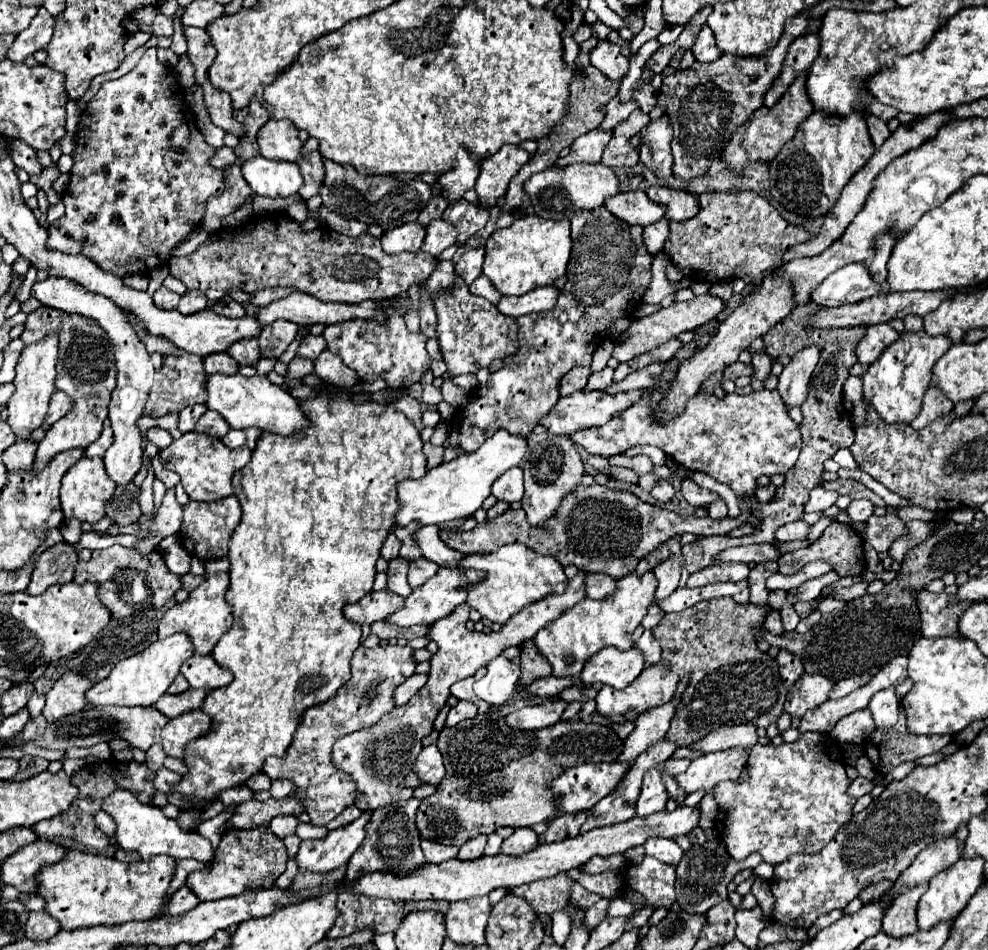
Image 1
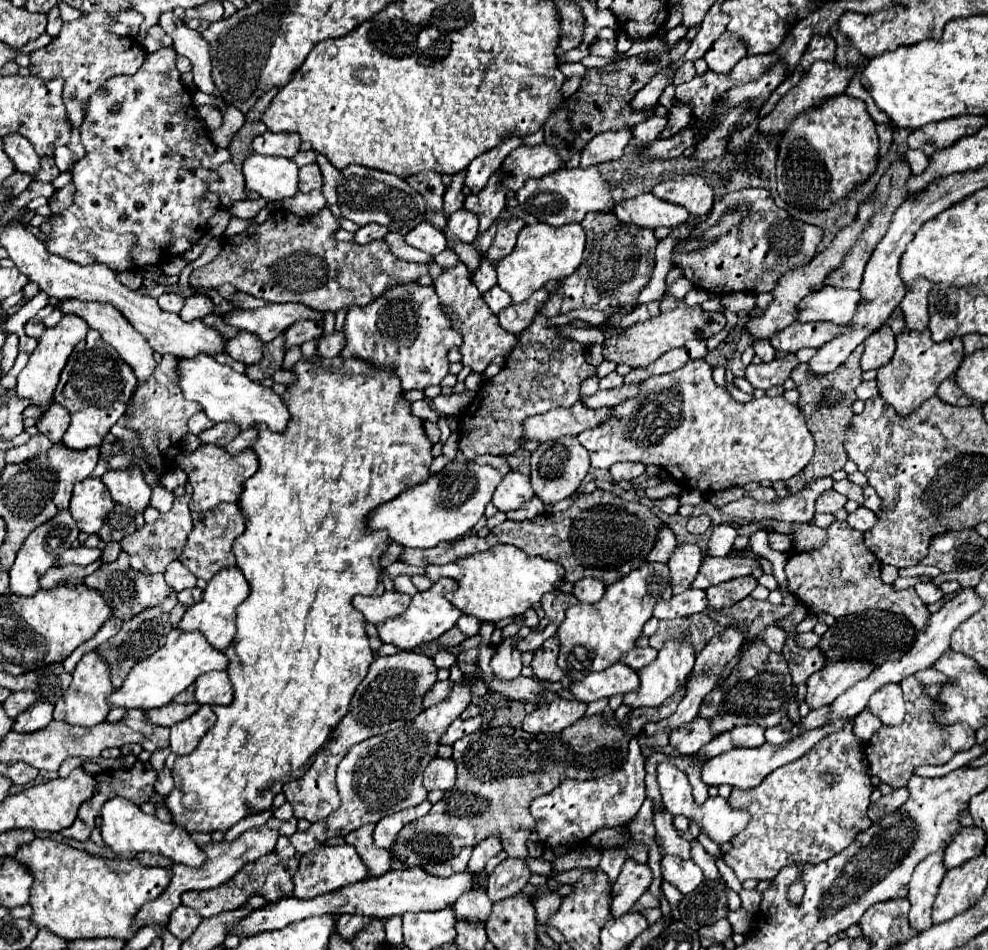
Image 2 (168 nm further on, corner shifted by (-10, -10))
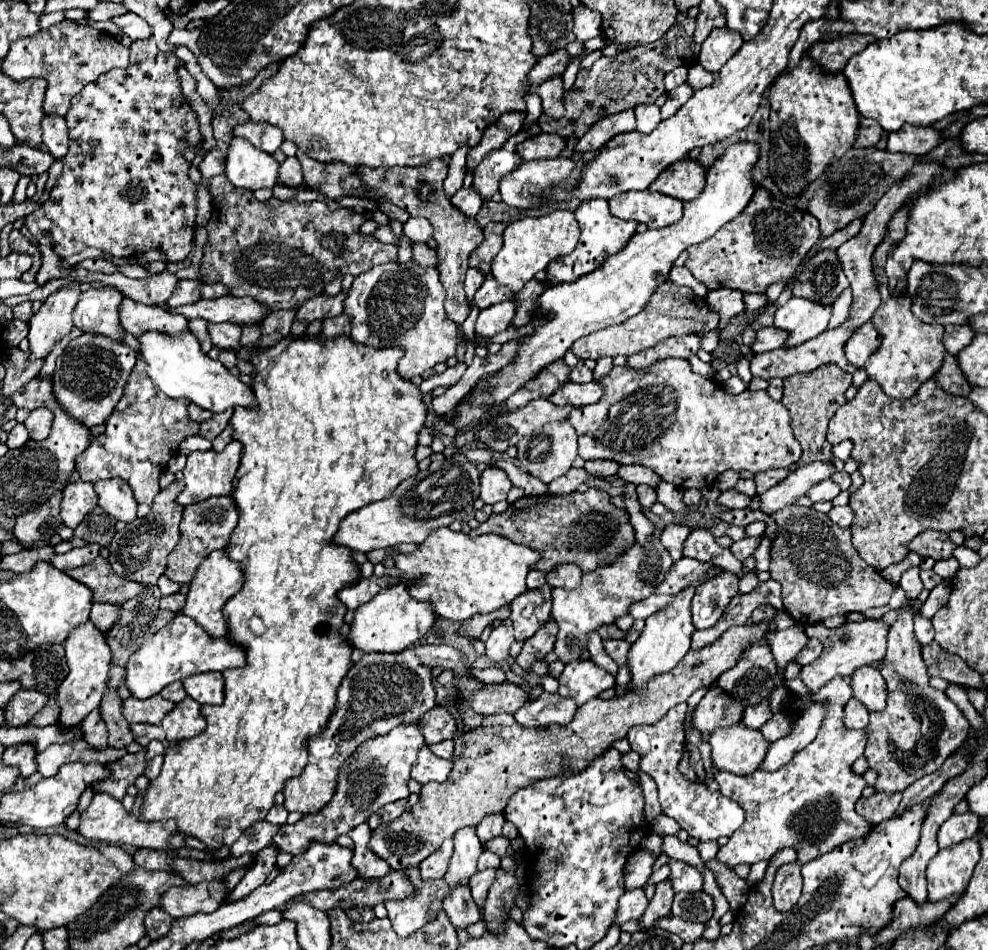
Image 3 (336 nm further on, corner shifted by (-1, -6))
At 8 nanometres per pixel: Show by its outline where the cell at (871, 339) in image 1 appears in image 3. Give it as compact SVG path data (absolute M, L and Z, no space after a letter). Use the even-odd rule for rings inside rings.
M866 322L864 326L860 326L858 330L854 330L854 334L850 336L850 340L844 346L846 352L846 360L850 364L854 364L856 368L862 368L864 362L870 358L870 354L880 346L880 334L878 330L872 326L872 322Z

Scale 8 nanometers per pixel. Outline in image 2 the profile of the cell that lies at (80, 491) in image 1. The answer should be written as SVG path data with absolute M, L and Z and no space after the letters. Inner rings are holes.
M85 478L83 482L75 484L69 510L81 532L97 534L113 506L115 500L103 486L101 478Z

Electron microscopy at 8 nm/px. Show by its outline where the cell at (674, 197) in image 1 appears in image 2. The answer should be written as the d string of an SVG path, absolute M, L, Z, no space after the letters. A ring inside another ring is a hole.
M673 176L653 188L659 200L683 206L693 218L705 218L713 208L713 190L701 176Z

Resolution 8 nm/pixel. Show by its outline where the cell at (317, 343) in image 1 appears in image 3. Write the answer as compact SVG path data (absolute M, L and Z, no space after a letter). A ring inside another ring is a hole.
M342 312L334 318L326 318L324 320L324 328L322 334L328 338L336 338L336 336L350 336L350 318Z

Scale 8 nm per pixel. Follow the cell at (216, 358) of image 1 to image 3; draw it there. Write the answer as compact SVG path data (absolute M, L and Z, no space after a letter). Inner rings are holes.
M212 346L212 350L208 352L208 356L212 360L222 362L226 368L234 368L236 366L236 352L234 350L218 350L216 346Z

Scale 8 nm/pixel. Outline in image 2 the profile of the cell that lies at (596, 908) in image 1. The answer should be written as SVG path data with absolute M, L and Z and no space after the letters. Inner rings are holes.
M627 858L623 870L613 884L611 896L611 914L613 918L621 918L631 910L631 906L639 900L639 896L649 888L653 880L653 872L647 864L637 864L633 858Z

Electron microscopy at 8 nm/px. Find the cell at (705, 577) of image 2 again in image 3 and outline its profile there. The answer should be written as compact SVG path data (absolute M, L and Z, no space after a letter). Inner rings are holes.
M682 558L682 560L672 564L672 568L666 574L666 578L662 580L662 586L658 586L656 594L678 594L690 582L702 578L702 574L706 570L710 570L710 568L712 568L710 564L694 562L694 558Z

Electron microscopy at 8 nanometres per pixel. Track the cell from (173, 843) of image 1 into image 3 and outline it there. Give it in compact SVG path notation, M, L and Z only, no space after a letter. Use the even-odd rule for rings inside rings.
M104 792L94 794L90 806L80 814L80 826L78 826L78 832L84 838L104 840L104 842L118 844L118 846L130 844L134 848L152 848L152 850L166 850L166 840L174 834L174 830L176 830L174 820L166 820L166 822L138 820L124 810L120 800L112 798L110 794L104 794Z

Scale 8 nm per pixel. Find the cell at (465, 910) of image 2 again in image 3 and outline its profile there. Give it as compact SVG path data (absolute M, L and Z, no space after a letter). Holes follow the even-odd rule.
M466 826L458 830L458 834L454 834L454 854L444 880L450 886L468 884L470 876L476 872L476 860L480 854L482 854L482 842L476 834L476 828Z

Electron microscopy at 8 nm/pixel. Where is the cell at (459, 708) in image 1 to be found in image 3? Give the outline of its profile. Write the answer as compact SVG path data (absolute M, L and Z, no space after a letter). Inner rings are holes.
M434 706L432 710L428 710L420 718L420 724L422 724L422 734L426 744L442 742L446 738L452 738L456 732L456 720L442 706Z

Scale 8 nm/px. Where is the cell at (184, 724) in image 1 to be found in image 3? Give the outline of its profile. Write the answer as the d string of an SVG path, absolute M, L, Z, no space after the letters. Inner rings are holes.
M190 696L174 704L174 710L170 710L170 714L166 714L166 718L162 720L162 728L166 732L168 742L192 738L200 734L204 726L206 726L206 720L200 714L200 704Z

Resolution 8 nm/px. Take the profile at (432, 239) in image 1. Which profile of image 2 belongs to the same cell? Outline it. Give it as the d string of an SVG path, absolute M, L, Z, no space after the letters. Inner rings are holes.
M457 210L455 214L449 216L447 226L443 230L445 238L447 238L447 248L453 248L455 242L465 242L471 244L477 238L477 216L467 212L467 210Z

